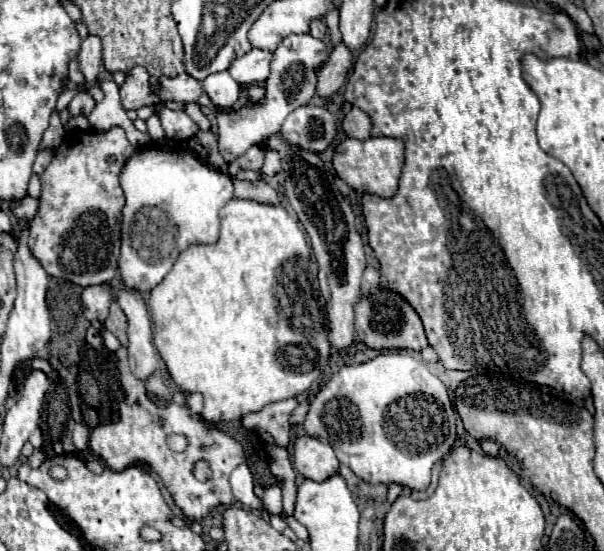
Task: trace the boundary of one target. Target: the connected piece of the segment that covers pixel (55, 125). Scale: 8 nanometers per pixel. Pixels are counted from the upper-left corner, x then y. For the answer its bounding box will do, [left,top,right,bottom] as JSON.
[39,112,65,150]

